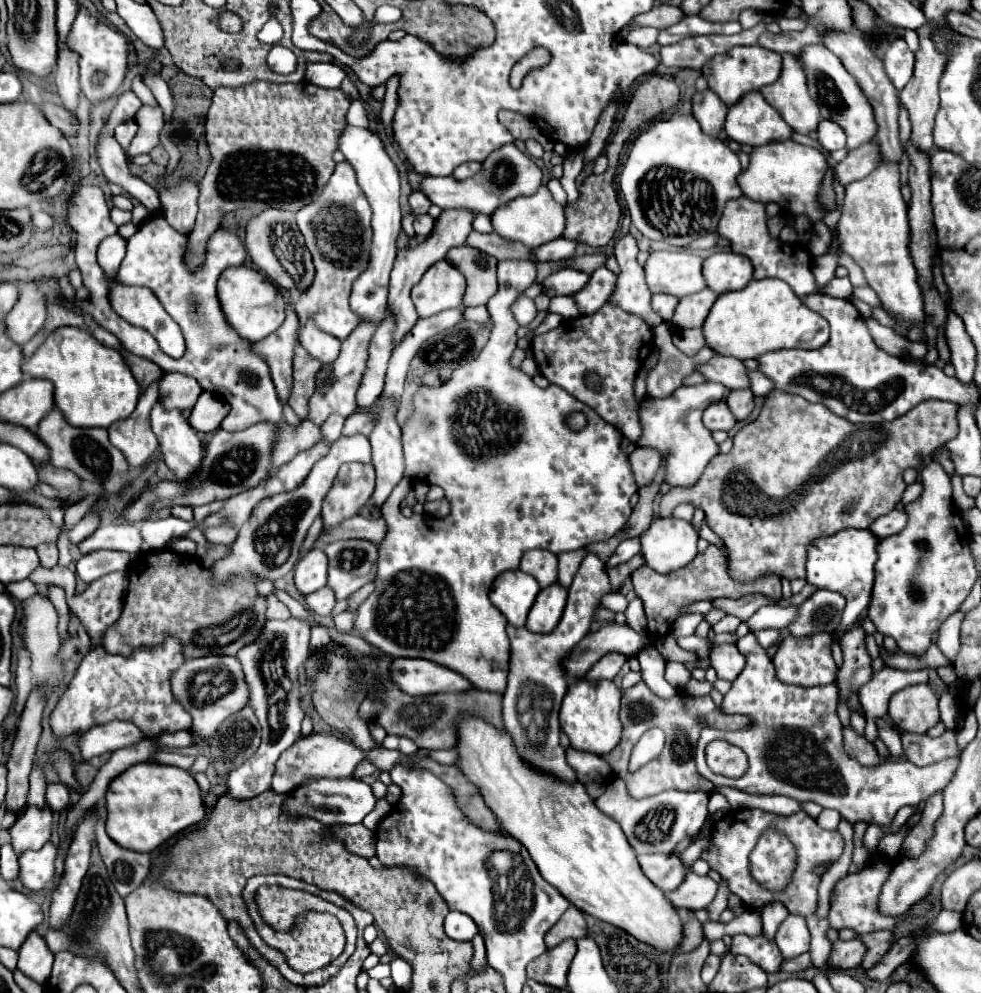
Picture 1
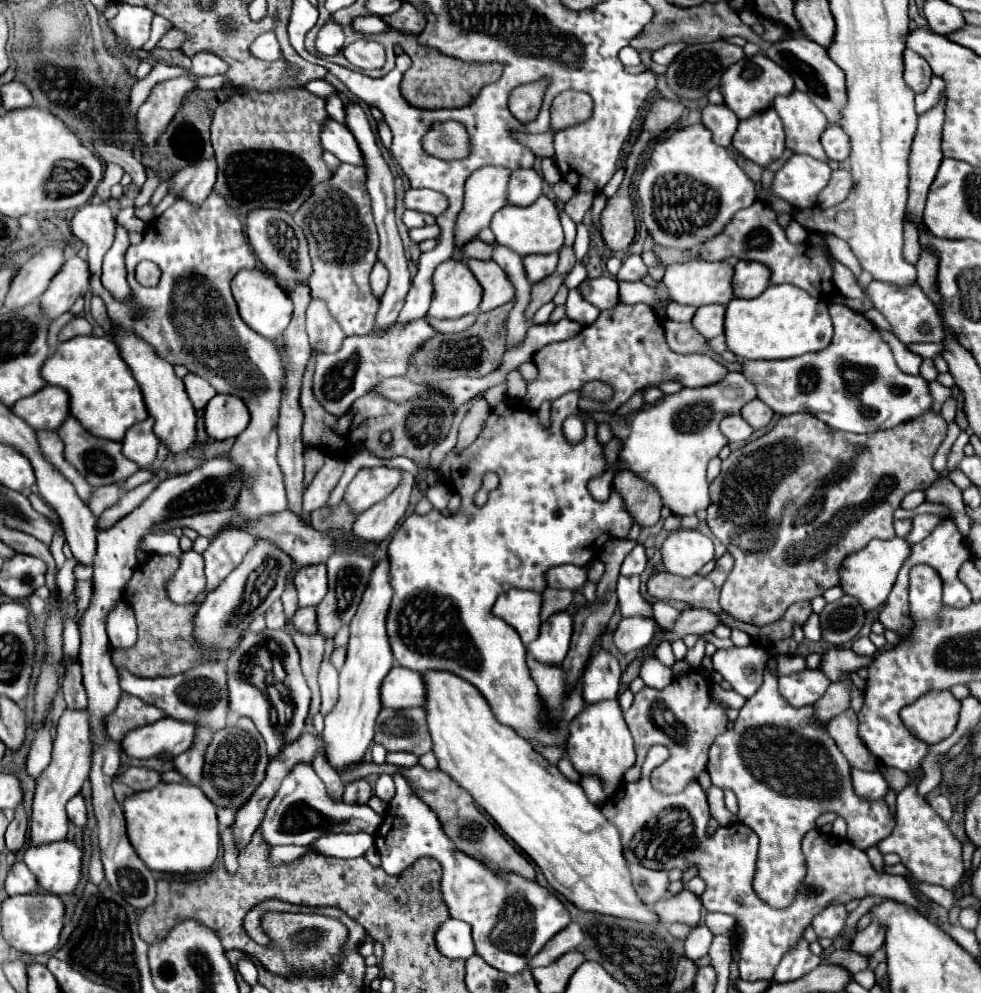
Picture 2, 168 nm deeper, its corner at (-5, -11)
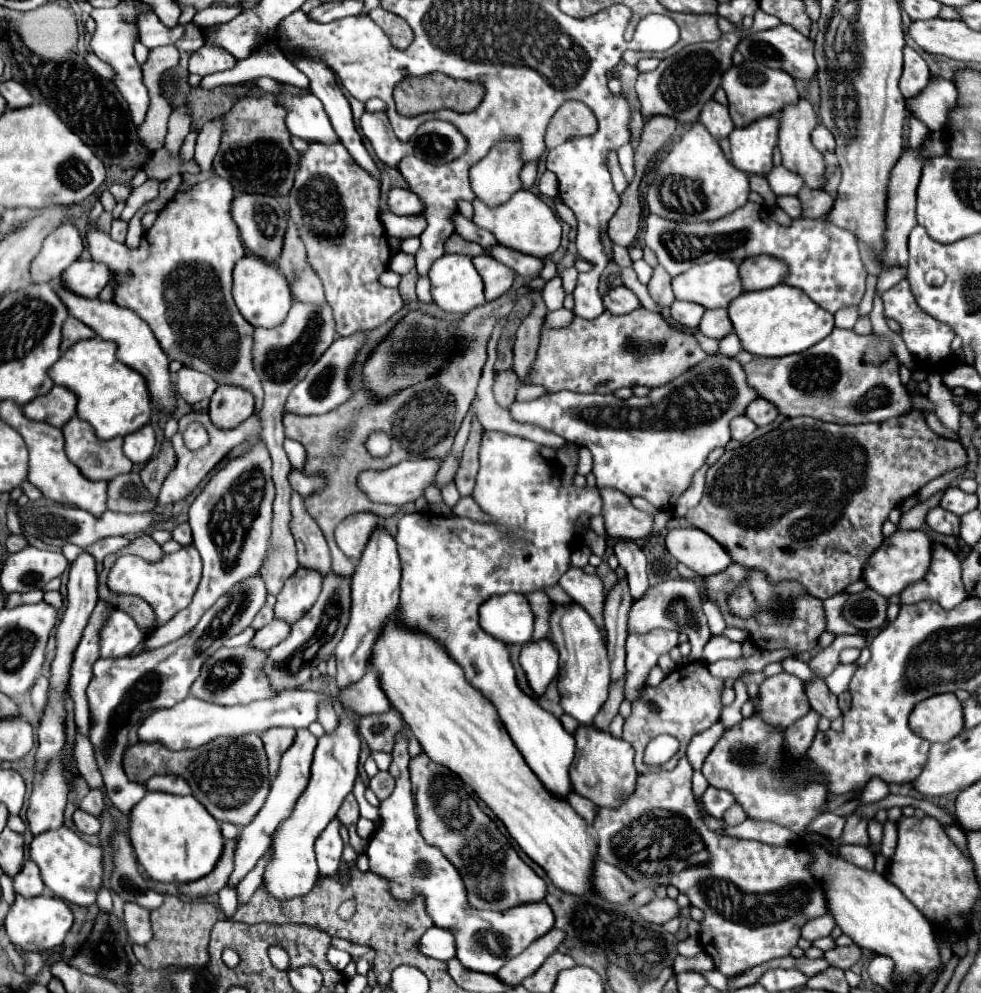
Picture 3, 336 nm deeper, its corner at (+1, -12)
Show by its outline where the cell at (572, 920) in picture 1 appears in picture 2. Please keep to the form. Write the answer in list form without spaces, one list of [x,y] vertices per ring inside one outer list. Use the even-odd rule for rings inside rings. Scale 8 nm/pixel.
[[[574,922],[568,924],[564,930],[560,930],[560,934],[556,934],[542,950],[540,954],[534,956],[534,960],[530,962],[532,968],[538,968],[538,966],[548,966],[552,964],[556,958],[560,958],[562,954],[570,952],[570,950],[576,950],[584,940],[584,932],[580,926],[576,926]]]

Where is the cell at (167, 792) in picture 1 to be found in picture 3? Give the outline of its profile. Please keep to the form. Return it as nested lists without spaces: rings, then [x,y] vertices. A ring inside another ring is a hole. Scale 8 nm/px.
[[[146,793],[146,797],[130,813],[130,841],[138,861],[154,881],[190,883],[206,877],[218,863],[224,851],[224,837],[218,821],[192,795],[178,797],[168,793]]]

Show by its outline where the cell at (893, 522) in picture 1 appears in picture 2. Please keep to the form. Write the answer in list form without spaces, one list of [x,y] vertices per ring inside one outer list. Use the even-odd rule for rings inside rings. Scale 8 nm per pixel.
[[[930,514],[916,516],[916,518],[912,520],[912,530],[910,530],[910,534],[906,536],[906,542],[916,544],[916,542],[924,540],[924,538],[934,530],[934,526],[936,526],[940,520],[942,520],[940,516],[930,516]]]

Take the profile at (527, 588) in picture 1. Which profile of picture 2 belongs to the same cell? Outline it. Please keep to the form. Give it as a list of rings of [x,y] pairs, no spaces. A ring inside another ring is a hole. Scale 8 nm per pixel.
[[[512,588],[498,596],[492,614],[506,620],[514,630],[520,634],[522,642],[528,646],[536,636],[540,628],[540,606],[542,606],[542,594],[534,590],[520,590]]]

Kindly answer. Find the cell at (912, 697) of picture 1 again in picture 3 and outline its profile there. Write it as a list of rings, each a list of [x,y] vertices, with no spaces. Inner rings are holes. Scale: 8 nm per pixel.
[[[954,693],[928,697],[914,707],[910,729],[930,743],[948,743],[964,729],[962,703]]]

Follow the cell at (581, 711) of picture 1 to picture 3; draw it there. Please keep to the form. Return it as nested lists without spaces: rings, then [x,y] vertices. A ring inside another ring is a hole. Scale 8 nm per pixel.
[[[578,727],[576,735],[576,757],[570,767],[570,779],[574,791],[598,807],[618,807],[622,799],[634,793],[638,771],[634,767],[634,749],[622,739],[614,739],[606,731],[596,731],[594,727]]]

